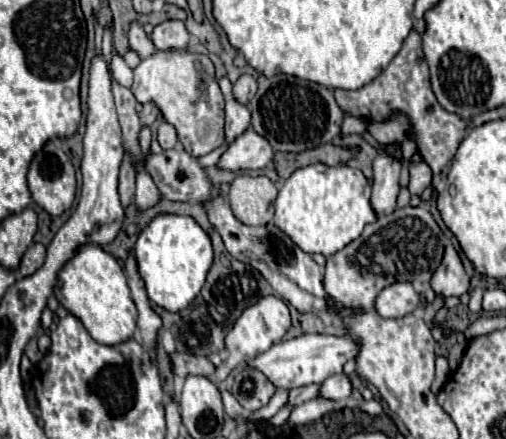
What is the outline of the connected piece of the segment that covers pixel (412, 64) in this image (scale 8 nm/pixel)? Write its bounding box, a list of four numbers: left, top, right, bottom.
[335,29,469,173]

